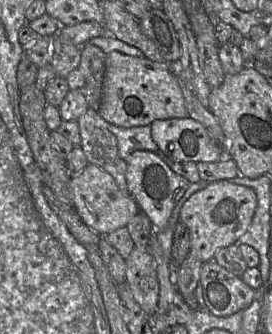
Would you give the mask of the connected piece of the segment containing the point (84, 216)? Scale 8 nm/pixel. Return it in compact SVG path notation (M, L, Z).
M88 164L79 174L70 179L71 198L81 220L100 236L124 227L140 212L137 202L117 185L115 179L105 170Z

